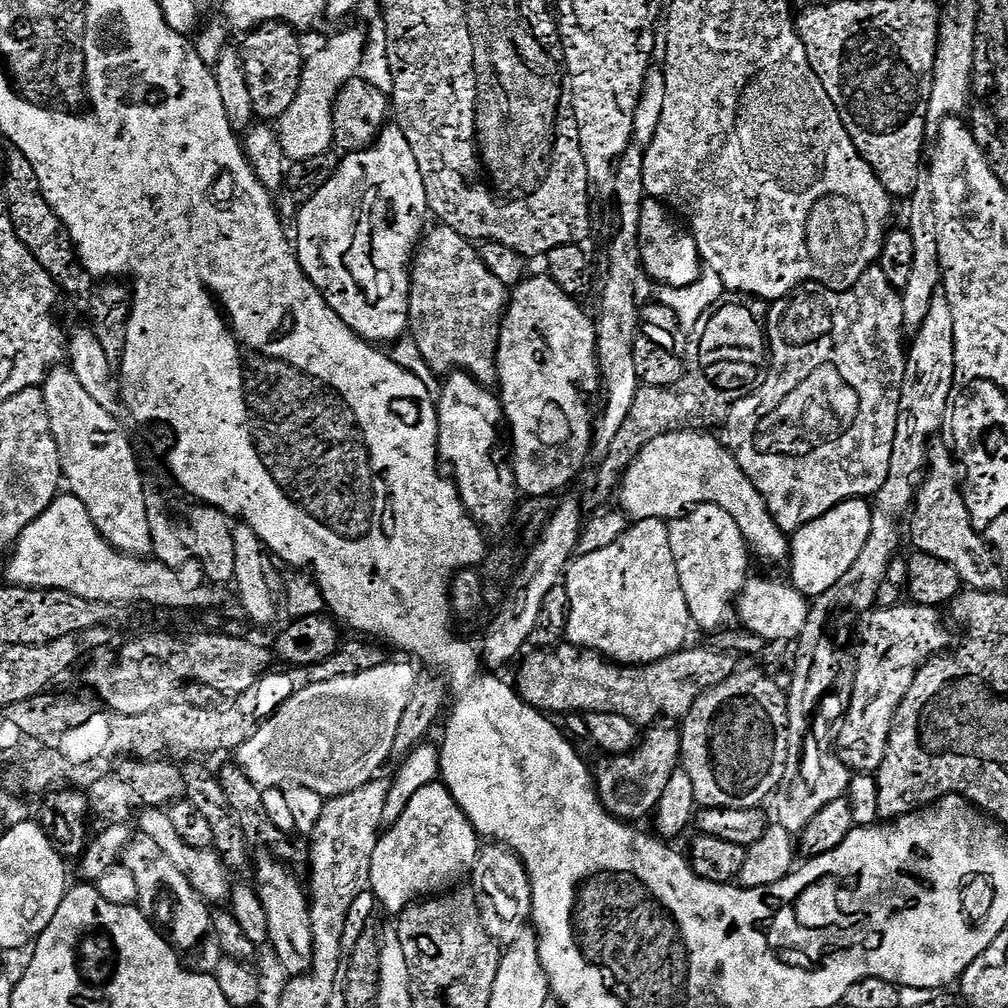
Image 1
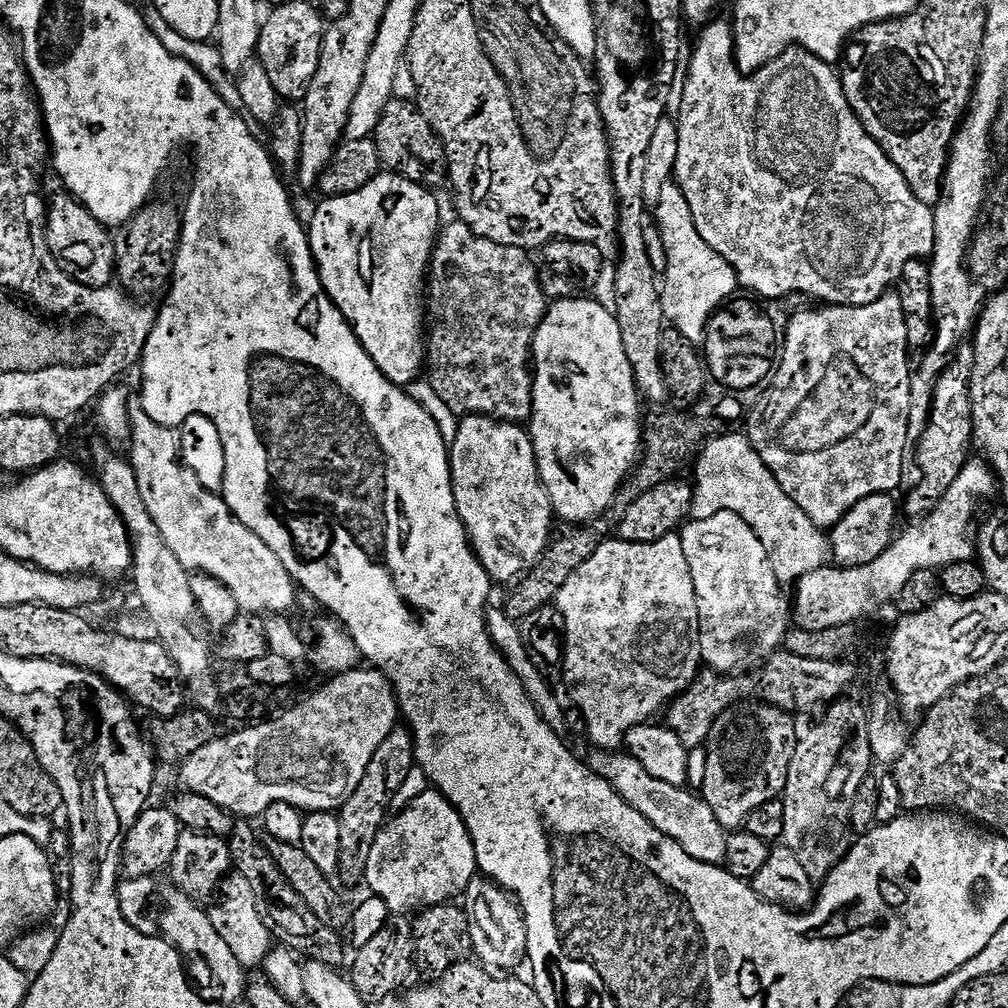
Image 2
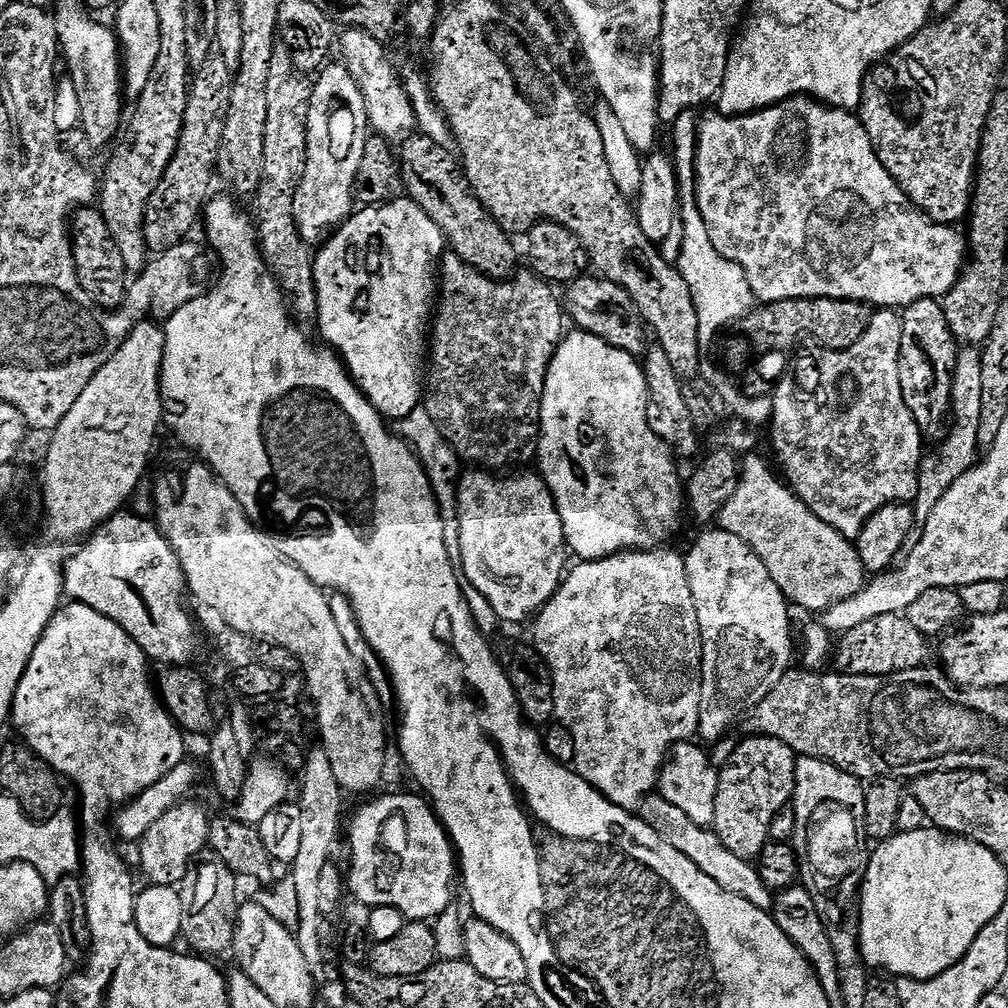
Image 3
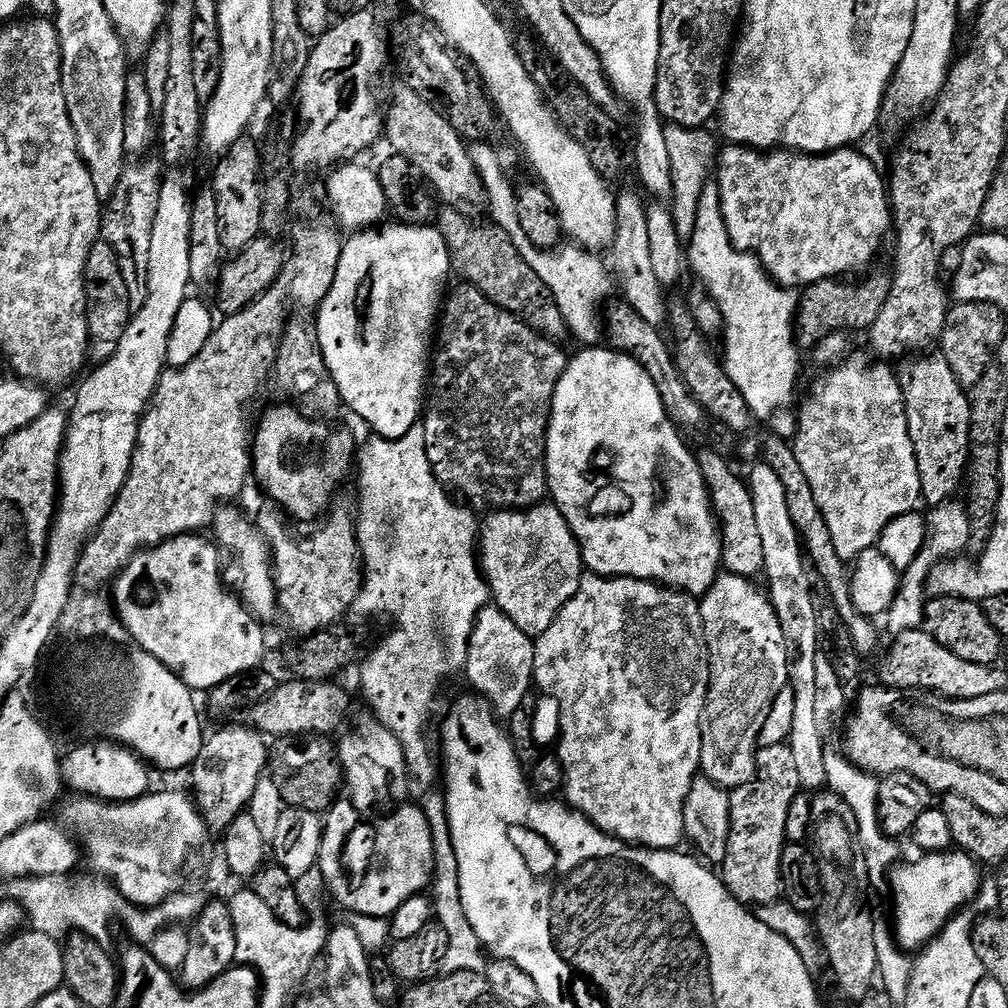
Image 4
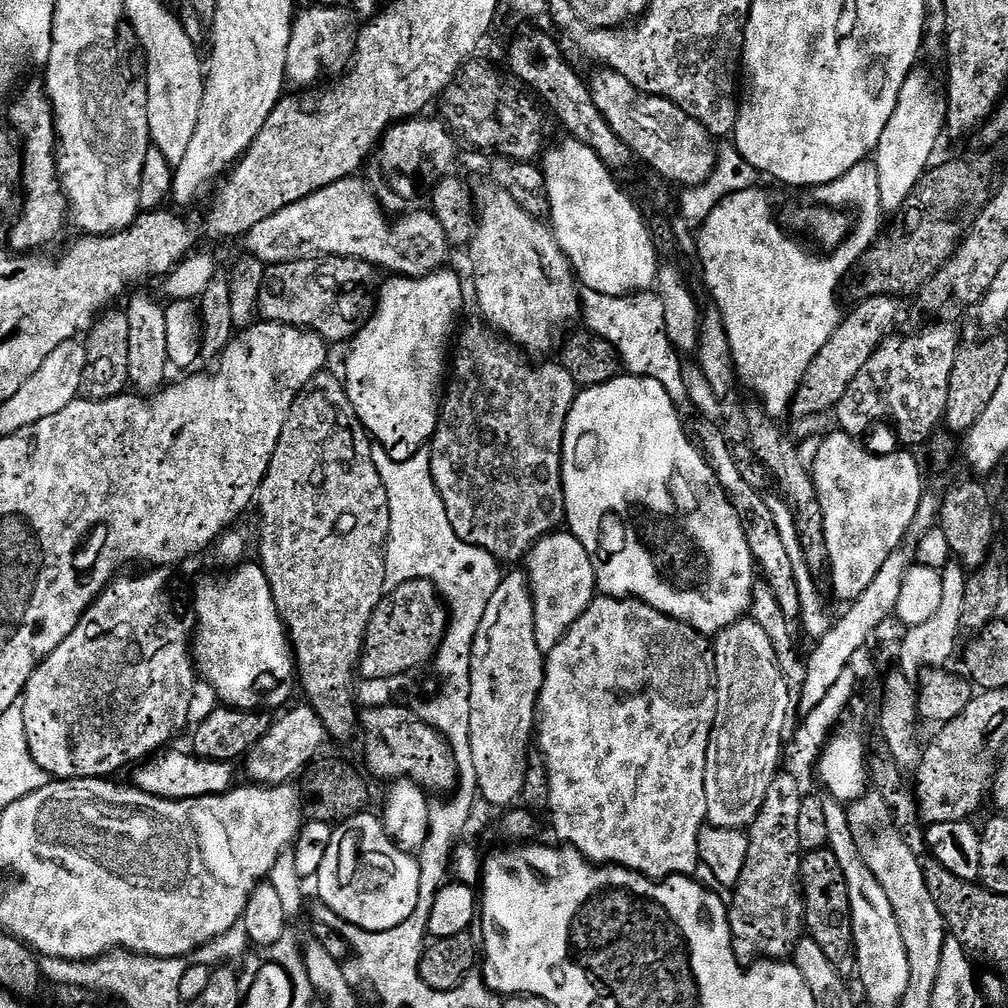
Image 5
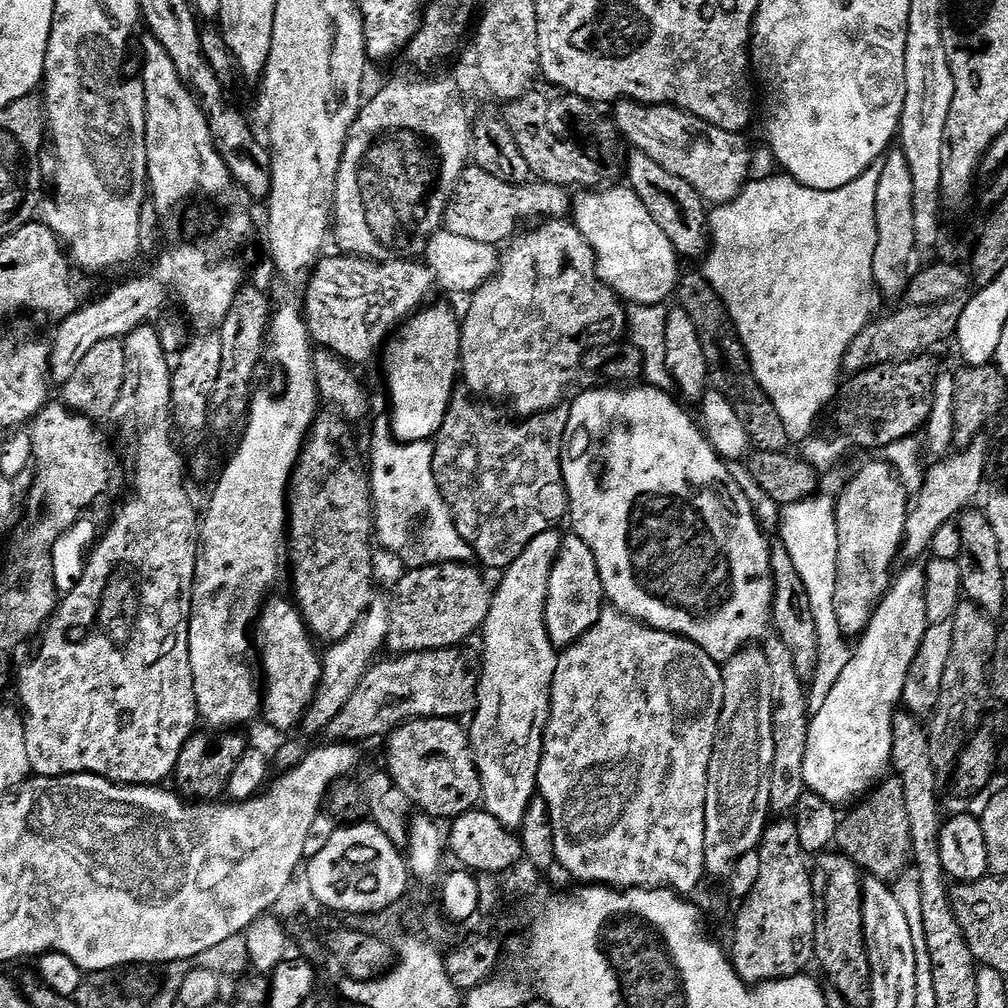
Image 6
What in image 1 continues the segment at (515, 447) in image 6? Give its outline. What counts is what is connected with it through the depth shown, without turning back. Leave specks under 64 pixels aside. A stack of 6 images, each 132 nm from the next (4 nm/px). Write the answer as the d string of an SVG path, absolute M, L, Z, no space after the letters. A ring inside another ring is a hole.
M429 227L419 241L410 265L412 290L408 294L408 327L417 337L420 356L429 373L444 378L459 370L473 376L485 386L495 385L498 380L496 351L500 346L500 325L504 322L510 303L509 289L488 269L473 241L452 228L435 227Z

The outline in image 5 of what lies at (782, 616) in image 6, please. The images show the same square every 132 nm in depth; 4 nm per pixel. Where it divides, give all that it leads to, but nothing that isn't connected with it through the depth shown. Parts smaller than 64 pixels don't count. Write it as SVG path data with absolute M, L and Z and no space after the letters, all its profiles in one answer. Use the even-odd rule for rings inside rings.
M699 422L700 424L687 425L686 431L689 440L695 444L696 448L702 453L705 460L708 461L710 470L714 470L718 486L726 494L730 506L734 508L738 518L744 524L744 533L746 542L752 551L752 559L755 567L762 571L762 578L774 590L774 598L778 598L778 606L782 606L782 614L790 622L796 622L800 617L799 604L799 584L796 581L796 565L792 564L789 554L786 554L786 548L782 544L782 537L778 526L775 524L775 517L770 512L770 506L767 499L758 490L749 486L742 474L738 471L738 466L732 457L730 440L724 437L720 427L714 422Z

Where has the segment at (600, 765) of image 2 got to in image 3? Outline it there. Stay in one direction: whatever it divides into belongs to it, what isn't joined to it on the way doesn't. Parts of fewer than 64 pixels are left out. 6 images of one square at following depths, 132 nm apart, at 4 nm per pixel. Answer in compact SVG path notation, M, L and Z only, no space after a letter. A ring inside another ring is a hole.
M659 794L645 796L640 802L638 815L663 840L670 842L670 846L674 846L674 850L686 854L686 858L690 858L690 862L694 862L694 866L698 866L698 870L702 870L702 874L706 874L706 878L714 878L714 882L718 882L718 886L722 886L727 892L746 898L754 906L765 910L771 909L774 892L773 889L766 886L766 882L762 882L757 865L738 858L738 854L728 850L722 842L722 838L718 838L718 834L711 827L698 825L690 818L689 814L678 809L672 802L668 802Z

